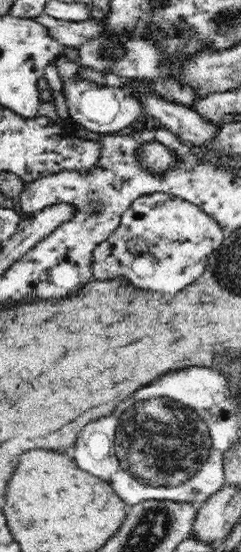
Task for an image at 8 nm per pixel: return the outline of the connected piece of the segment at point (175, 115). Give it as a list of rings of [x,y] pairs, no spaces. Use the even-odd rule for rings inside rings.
[[[131,93],[132,98],[141,102],[143,113],[148,116],[149,123],[173,132],[181,142],[191,142],[192,145],[206,143],[215,137],[219,124],[214,124],[202,118],[190,106],[185,107],[160,97],[153,93]]]

